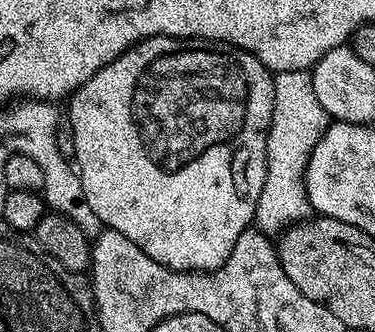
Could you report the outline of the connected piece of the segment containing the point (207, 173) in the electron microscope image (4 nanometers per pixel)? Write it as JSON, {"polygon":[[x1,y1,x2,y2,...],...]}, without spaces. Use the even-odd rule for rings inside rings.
{"polygon":[[145,38,90,76,90,80,67,99,66,117,74,128,74,166,80,176,85,202,94,210,102,226,122,232,122,236,134,240,150,260,158,260,158,264,171,270,207,272,226,264,230,252,234,252,234,244,238,244,238,236,253,225,262,184,266,184,266,144,274,116,273,77,273,71,267,70,250,52,224,42,182,38]]}

